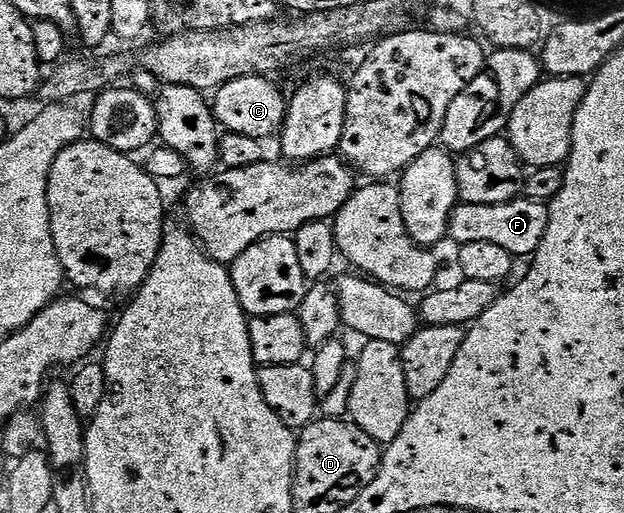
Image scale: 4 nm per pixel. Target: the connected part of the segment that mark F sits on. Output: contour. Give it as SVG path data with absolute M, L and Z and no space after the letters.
M517 199L510 203L483 205L482 203L457 204L450 215L448 237L456 240L457 246L466 243L495 243L510 251L513 258L531 258L538 251L548 226L548 205L543 201Z

